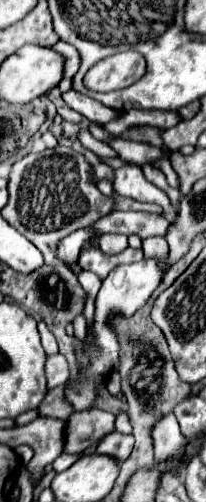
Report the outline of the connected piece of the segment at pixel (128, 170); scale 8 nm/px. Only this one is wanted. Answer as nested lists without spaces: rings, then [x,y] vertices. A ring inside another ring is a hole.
[[[129,162],[125,164],[123,168],[119,170],[113,170],[115,172],[115,178],[113,178],[113,190],[119,194],[119,196],[125,196],[125,198],[133,198],[133,200],[139,200],[139,202],[153,202],[153,204],[159,204],[163,206],[163,215],[171,223],[177,216],[177,209],[175,209],[170,199],[167,198],[167,194],[161,190],[161,188],[155,188],[155,184],[151,184],[141,166]]]

